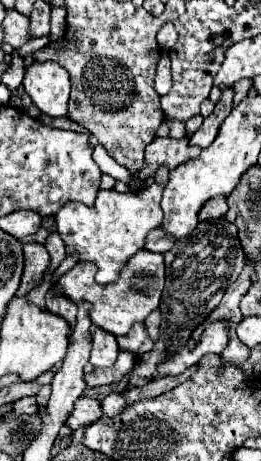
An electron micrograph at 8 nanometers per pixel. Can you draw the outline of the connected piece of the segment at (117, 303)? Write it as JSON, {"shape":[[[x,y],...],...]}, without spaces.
{"shape":[[[138,250],[128,262],[126,268],[120,270],[120,278],[112,284],[100,286],[94,280],[94,264],[82,264],[78,262],[68,274],[62,276],[60,282],[56,282],[54,294],[62,294],[66,298],[70,298],[72,302],[90,302],[90,310],[88,316],[92,320],[94,326],[114,334],[114,336],[124,336],[134,322],[138,320],[146,320],[146,316],[158,308],[160,304],[160,294],[164,288],[164,256],[162,254],[154,254],[154,252],[146,252],[146,250]]]}

